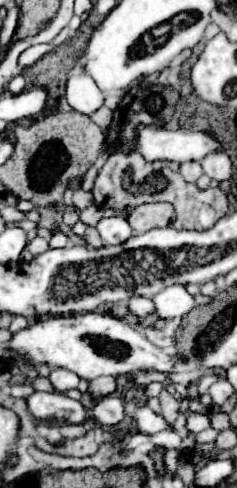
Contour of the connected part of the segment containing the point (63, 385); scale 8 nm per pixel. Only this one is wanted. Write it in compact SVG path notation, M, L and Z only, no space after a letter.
M63 368L51 370L49 380L51 380L51 384L53 384L53 388L55 388L57 392L73 390L73 388L77 388L77 384L79 384L79 376L73 374L73 372L69 372L69 370L63 370Z

